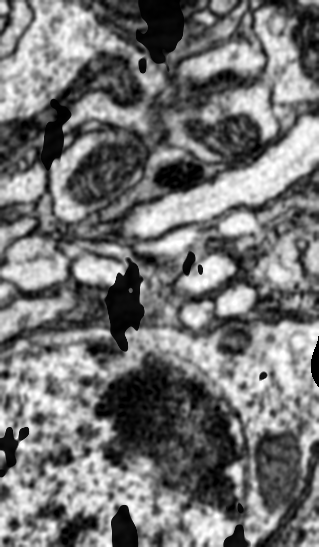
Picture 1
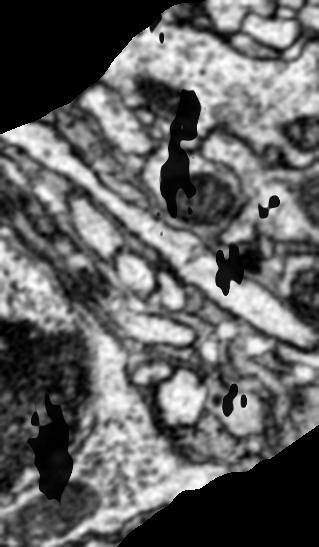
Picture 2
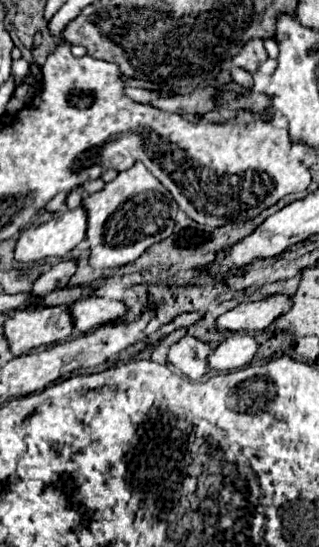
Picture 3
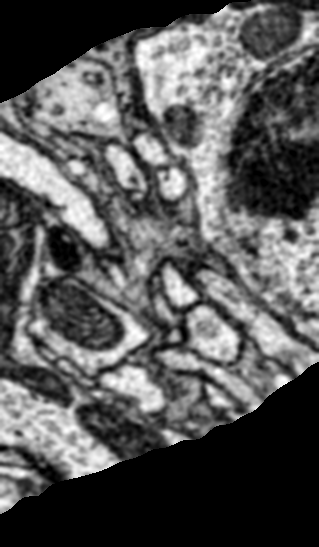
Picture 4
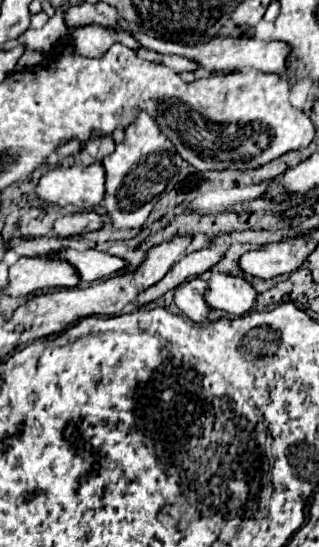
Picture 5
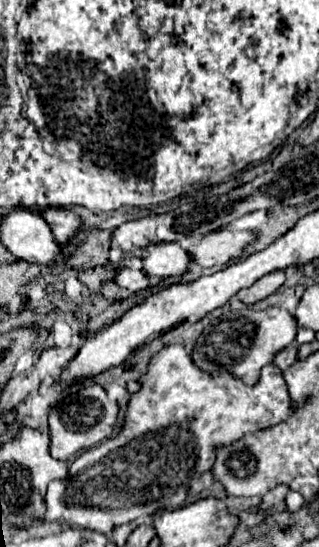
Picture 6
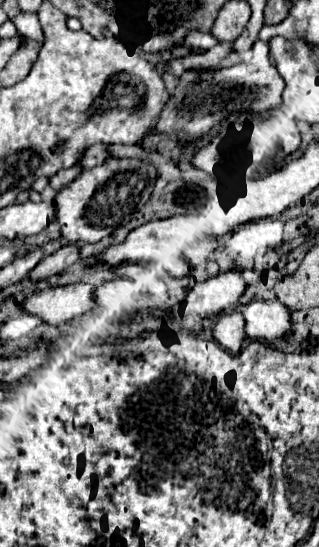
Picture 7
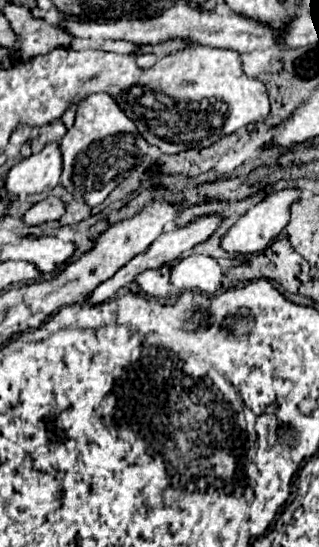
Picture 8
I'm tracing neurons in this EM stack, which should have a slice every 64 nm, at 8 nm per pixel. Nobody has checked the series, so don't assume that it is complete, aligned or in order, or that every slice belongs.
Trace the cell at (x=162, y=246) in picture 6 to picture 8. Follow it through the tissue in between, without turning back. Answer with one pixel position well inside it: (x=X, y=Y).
(x=49, y=254)

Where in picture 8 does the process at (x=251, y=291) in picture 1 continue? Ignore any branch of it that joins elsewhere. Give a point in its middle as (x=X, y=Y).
(x=193, y=273)

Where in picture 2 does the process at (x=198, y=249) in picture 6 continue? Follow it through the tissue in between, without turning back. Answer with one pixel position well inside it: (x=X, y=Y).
(x=100, y=236)

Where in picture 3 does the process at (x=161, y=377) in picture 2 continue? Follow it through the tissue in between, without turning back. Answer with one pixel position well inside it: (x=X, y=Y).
(x=190, y=355)

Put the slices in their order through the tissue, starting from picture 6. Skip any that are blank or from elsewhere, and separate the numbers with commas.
6, 2, 7, 1, 4, 3, 5, 8

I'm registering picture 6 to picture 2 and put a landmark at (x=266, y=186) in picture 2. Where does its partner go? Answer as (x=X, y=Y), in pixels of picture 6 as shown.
(x=202, y=404)

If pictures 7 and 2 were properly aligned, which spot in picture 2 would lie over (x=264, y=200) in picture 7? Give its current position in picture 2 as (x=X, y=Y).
(x=272, y=321)

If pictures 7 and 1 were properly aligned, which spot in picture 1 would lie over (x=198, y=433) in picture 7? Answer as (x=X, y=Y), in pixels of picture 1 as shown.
(x=171, y=419)

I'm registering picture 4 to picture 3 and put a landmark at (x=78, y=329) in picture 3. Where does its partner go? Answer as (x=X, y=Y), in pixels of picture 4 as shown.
(x=203, y=305)

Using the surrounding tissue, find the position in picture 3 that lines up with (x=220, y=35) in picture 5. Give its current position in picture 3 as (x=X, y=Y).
(x=219, y=77)

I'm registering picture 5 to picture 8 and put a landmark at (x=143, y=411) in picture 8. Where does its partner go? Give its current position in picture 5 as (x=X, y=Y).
(x=160, y=423)

